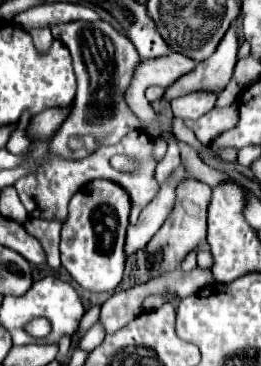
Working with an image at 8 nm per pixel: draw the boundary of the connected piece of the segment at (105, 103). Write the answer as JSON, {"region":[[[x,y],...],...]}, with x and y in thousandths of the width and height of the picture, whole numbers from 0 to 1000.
{"region":[[[264,57],[226,63],[195,74],[195,90],[211,107],[249,117],[280,156],[280,183],[295,205],[295,260],[287,260],[287,292],[272,298],[264,325],[234,342],[218,374],[195,391],[195,413],[226,423],[257,423],[257,434],[318,434],[349,423],[379,396],[433,396],[448,391],[479,363],[510,352],[548,352],[571,374],[609,380],[625,369],[648,374],[648,407],[632,434],[602,448],[594,489],[625,500],[663,462],[693,445],[693,418],[678,396],[678,374],[663,363],[663,325],[632,320],[625,309],[594,309],[594,331],[571,342],[548,342],[533,320],[494,298],[479,276],[479,249],[502,232],[510,199],[525,178],[540,172],[533,145],[517,139],[510,117],[464,96],[441,74],[425,74],[410,57]]]}

